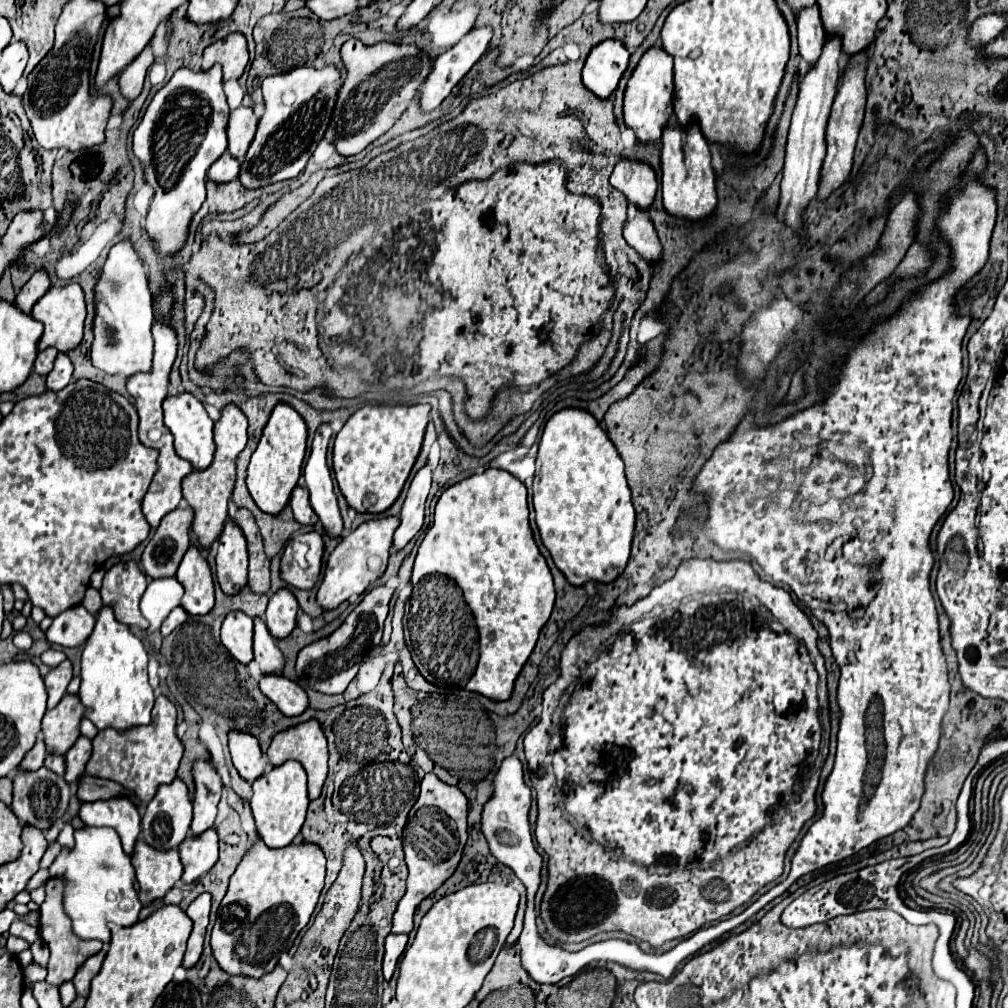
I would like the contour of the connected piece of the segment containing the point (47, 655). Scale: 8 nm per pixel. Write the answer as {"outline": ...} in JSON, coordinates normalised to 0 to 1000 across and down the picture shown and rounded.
{"outline":[[[50,643],[50,645],[46,645],[46,647],[42,649],[42,657],[44,657],[46,661],[50,661],[50,663],[58,661],[62,655],[65,655],[65,649],[63,649],[62,645],[54,645],[54,643]]]}

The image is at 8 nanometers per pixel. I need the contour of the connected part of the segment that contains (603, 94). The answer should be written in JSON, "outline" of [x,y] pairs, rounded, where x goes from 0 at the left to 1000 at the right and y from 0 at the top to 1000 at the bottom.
{"outline":[[[601,40],[589,46],[577,69],[579,85],[597,99],[605,97],[623,67],[623,60],[625,52],[613,40]]]}

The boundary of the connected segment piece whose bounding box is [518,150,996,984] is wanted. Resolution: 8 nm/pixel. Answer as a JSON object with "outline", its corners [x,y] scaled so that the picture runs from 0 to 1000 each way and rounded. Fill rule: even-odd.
{"outline":[[[970,149],[960,165],[960,173],[954,177],[954,188],[940,190],[940,206],[935,210],[931,220],[933,230],[940,236],[946,248],[942,272],[923,284],[917,284],[911,294],[899,300],[893,312],[873,319],[865,331],[851,339],[841,357],[835,361],[831,369],[831,381],[825,385],[819,399],[796,407],[770,423],[758,425],[748,425],[748,413],[742,411],[724,433],[724,437],[716,438],[708,446],[688,476],[688,486],[702,490],[704,514],[698,522],[700,532],[716,546],[732,546],[734,550],[746,552],[766,573],[766,577],[780,579],[792,591],[792,595],[802,589],[806,609],[823,625],[823,641],[829,657],[835,663],[831,679],[833,724],[829,756],[815,784],[815,810],[794,833],[786,849],[786,861],[780,873],[756,887],[738,905],[724,909],[722,913],[716,913],[708,919],[704,917],[694,921],[659,946],[637,944],[633,937],[621,933],[601,933],[581,938],[575,944],[563,944],[538,933],[532,917],[520,917],[514,942],[518,948],[518,958],[534,976],[552,976],[593,952],[605,952],[627,962],[643,962],[665,970],[675,954],[740,915],[758,897],[780,885],[782,879],[788,877],[794,869],[833,855],[863,839],[865,835],[895,823],[909,808],[917,788],[917,768],[923,752],[931,742],[933,718],[940,704],[942,690],[938,655],[931,633],[931,611],[923,587],[923,567],[927,562],[923,530],[946,494],[940,470],[940,446],[944,440],[942,415],[946,405],[944,397],[954,377],[954,335],[962,323],[962,313],[950,313],[946,310],[946,292],[974,266],[974,262],[978,262],[982,234],[988,220],[986,190],[974,183],[974,188],[964,188],[964,179],[968,179],[966,173],[976,165],[976,151]],[[804,500],[823,500],[823,518],[812,516],[798,520],[796,508],[802,508]],[[837,530],[845,530],[845,534],[835,540],[827,552],[819,552],[821,542]],[[867,692],[873,692],[877,702],[875,712],[879,754],[875,762],[875,774],[869,780],[867,790],[863,796],[859,796],[859,800],[853,800],[857,780],[855,770],[861,760],[857,708]]]}

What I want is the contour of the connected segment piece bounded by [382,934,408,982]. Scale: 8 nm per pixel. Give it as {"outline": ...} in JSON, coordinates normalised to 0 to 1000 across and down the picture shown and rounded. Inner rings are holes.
{"outline":[[[387,927],[383,931],[383,944],[381,944],[381,956],[379,956],[379,966],[381,966],[383,974],[389,970],[389,964],[395,956],[395,950],[399,948],[403,937],[405,937],[405,927]]]}

